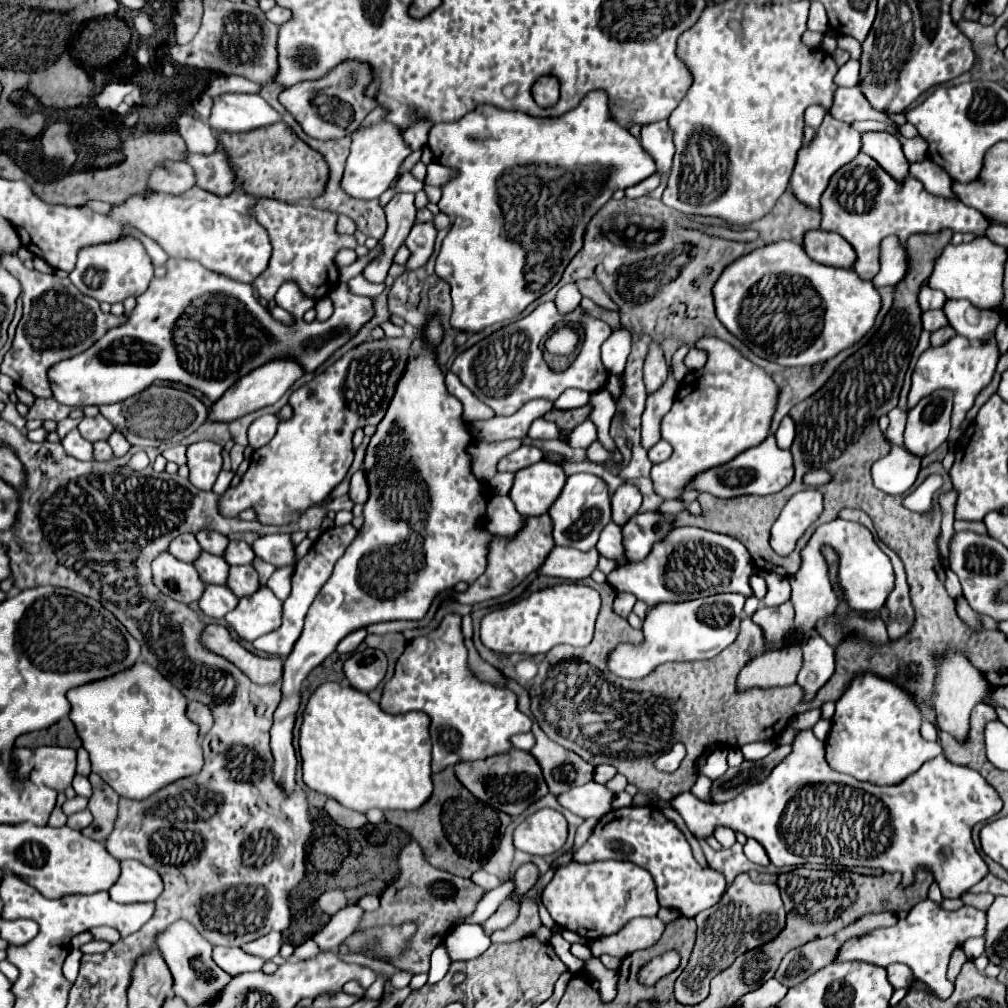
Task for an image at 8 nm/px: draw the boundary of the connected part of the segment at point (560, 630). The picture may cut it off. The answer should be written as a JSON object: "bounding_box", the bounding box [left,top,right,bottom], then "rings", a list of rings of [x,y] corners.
{"bounding_box":[481,586,599,654],"rings":[[[549,586],[533,592],[529,598],[494,607],[481,622],[481,640],[487,648],[509,654],[545,654],[561,642],[571,646],[587,646],[593,638],[599,604],[599,594],[589,586]]]}

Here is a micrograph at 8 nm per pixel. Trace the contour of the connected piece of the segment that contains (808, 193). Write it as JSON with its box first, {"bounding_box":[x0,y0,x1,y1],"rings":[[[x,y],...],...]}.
{"bounding_box":[791,114,861,210],"rings":[[[827,114],[823,118],[823,124],[817,128],[815,132],[815,140],[811,140],[809,144],[805,144],[799,154],[797,154],[797,162],[795,162],[795,170],[791,176],[791,190],[793,194],[805,202],[807,206],[813,206],[819,210],[819,198],[823,194],[823,190],[829,184],[829,178],[833,176],[833,172],[837,172],[843,164],[849,164],[861,150],[861,136],[855,128],[851,128],[849,124],[835,120],[831,114]]]}

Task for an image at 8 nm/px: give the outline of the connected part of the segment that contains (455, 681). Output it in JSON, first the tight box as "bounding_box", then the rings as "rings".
{"bounding_box":[379,614,531,772],"rings":[[[447,614],[441,624],[415,640],[411,640],[405,648],[405,652],[399,656],[393,678],[383,686],[383,696],[379,706],[389,714],[409,712],[409,710],[421,710],[431,718],[429,734],[431,734],[431,770],[441,772],[447,766],[453,766],[457,762],[467,760],[481,760],[489,758],[493,754],[501,754],[511,750],[509,738],[513,734],[523,734],[531,730],[531,718],[517,710],[517,696],[505,688],[495,688],[485,682],[475,680],[475,676],[469,672],[467,666],[467,650],[463,644],[463,634],[459,628],[461,616],[459,614]]]}

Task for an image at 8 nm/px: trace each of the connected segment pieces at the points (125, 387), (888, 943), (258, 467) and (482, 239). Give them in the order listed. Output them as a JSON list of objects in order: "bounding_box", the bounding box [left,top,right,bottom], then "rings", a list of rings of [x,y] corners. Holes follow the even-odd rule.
[{"bounding_box":[49,258,373,406],"rings":[[[183,258],[167,260],[167,276],[155,278],[149,290],[137,298],[137,306],[129,312],[127,324],[119,328],[111,328],[101,340],[97,340],[85,352],[71,356],[67,360],[57,362],[49,368],[49,384],[53,392],[53,400],[65,406],[101,406],[121,402],[133,394],[139,394],[155,380],[183,382],[207,394],[211,400],[217,400],[225,394],[225,390],[237,382],[247,372],[257,366],[269,362],[275,356],[293,356],[303,364],[307,372],[317,370],[337,348],[341,348],[349,338],[373,316],[371,300],[365,296],[355,296],[349,292],[345,282],[339,282],[333,288],[333,316],[325,322],[303,322],[299,320],[293,326],[285,326],[277,322],[255,298],[251,284],[243,284],[237,280],[229,280],[227,276],[219,276],[217,272],[209,272],[201,264]]]},{"bounding_box":[835,900,985,998],"rings":[[[923,900],[911,908],[907,918],[899,918],[895,926],[889,928],[875,928],[867,932],[865,936],[849,938],[839,948],[839,954],[835,956],[835,962],[869,962],[873,966],[887,968],[889,982],[893,988],[909,988],[913,980],[919,980],[927,984],[933,992],[937,992],[939,998],[947,998],[953,992],[953,984],[949,980],[943,980],[943,974],[947,972],[949,956],[955,948],[959,948],[969,936],[983,936],[985,934],[985,912],[973,908],[973,906],[961,906],[955,912],[943,910],[933,900]],[[901,962],[901,964],[895,964]],[[889,964],[893,964],[889,968]]]},{"bounding_box":[221,336,413,526],"rings":[[[405,336],[367,340],[295,390],[289,396],[293,416],[279,424],[269,444],[253,452],[255,460],[241,484],[221,496],[221,514],[237,516],[245,508],[255,508],[259,522],[281,526],[295,522],[309,506],[329,498],[353,462],[351,438],[355,430],[381,422],[397,380],[407,368],[411,348],[413,342]]]},{"bounding_box":[429,92,655,332],"rings":[[[589,92],[585,100],[573,110],[563,114],[561,118],[535,118],[519,110],[499,110],[495,106],[477,106],[473,112],[467,113],[461,120],[451,122],[451,124],[435,124],[429,130],[429,148],[435,154],[435,160],[439,160],[441,166],[453,168],[457,174],[447,180],[441,190],[443,196],[439,200],[441,212],[445,212],[451,218],[451,230],[443,240],[441,250],[435,263],[436,275],[445,280],[451,286],[451,298],[453,303],[453,316],[451,316],[451,326],[455,330],[465,330],[465,332],[479,332],[485,326],[491,326],[495,322],[509,322],[517,318],[533,300],[537,300],[543,292],[551,290],[563,276],[565,266],[573,260],[573,256],[581,250],[583,244],[583,234],[589,224],[589,220],[607,204],[607,200],[613,196],[615,190],[619,188],[629,188],[647,176],[655,174],[655,162],[653,158],[643,152],[639,140],[629,134],[629,130],[621,128],[615,120],[609,116],[607,108],[607,96],[605,92]]]}]

